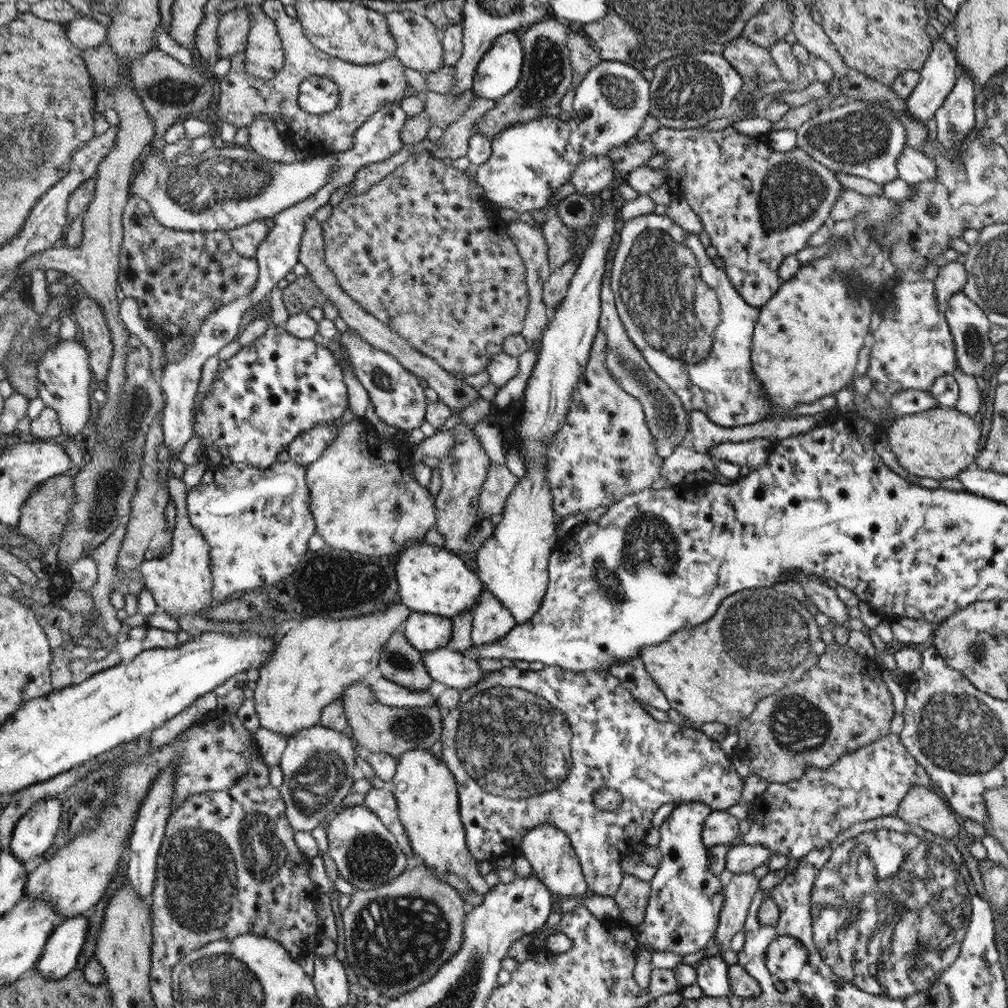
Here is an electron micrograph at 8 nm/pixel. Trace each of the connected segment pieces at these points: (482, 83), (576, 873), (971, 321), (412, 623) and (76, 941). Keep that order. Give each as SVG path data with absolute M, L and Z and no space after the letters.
M520 32L500 36L492 44L491 51L483 57L475 73L473 93L475 97L499 100L514 90L522 75L524 50Z
M548 823L541 824L528 832L522 847L524 858L532 866L533 872L551 889L552 893L570 898L588 895L589 883L584 875L581 861L571 844L570 837L563 829Z
M962 292L954 294L954 297L946 302L944 314L955 342L955 357L957 358L957 366L961 368L961 371L964 374L980 378L982 378L984 370L987 370L986 368L993 372L997 368L994 362L996 351L994 351L995 344L989 337L992 324L986 313Z
M412 611L406 619L404 634L420 652L438 650L451 643L452 621L445 616Z
M88 914L78 915L58 923L34 970L44 979L56 981L75 969L82 944L88 932Z

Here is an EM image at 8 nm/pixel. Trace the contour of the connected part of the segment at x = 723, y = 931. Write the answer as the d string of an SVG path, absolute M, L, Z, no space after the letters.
M752 873L733 874L730 883L725 886L723 912L715 940L716 944L720 944L718 955L729 950L732 937L743 928L751 900L758 890L759 880Z

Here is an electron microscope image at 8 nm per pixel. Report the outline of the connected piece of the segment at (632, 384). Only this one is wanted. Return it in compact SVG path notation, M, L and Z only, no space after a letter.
M611 275L604 276L603 294L601 300L602 318L599 319L599 330L607 336L605 363L611 377L617 380L619 386L642 402L646 413L647 425L651 428L659 455L665 460L673 451L673 446L680 445L689 431L689 413L683 408L682 401L672 392L672 389L656 374L640 349L629 339L625 326L620 320L615 297L611 288Z

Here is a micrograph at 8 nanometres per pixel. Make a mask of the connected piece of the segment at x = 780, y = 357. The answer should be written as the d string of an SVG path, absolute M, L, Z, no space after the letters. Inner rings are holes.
M842 237L827 256L801 263L798 272L779 286L771 300L758 308L759 315L751 344L751 361L755 380L763 384L763 391L771 400L772 407L763 420L790 419L791 410L798 403L811 403L847 388L853 380L859 352L864 347L864 338L870 332L872 324L872 305L869 296L866 296L868 287L878 285L883 275L879 260L875 260L866 250L860 256L854 256L852 246ZM847 276L860 280L862 285L851 286Z

